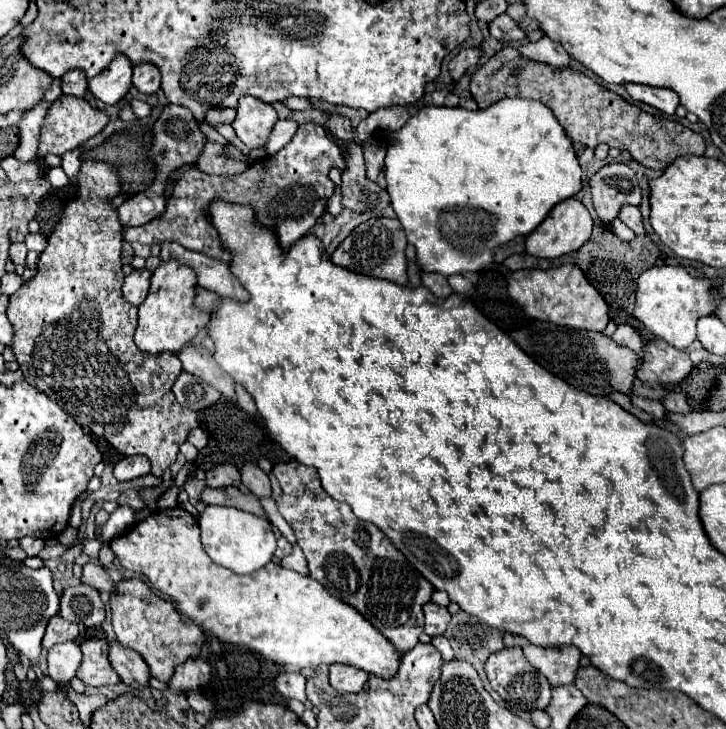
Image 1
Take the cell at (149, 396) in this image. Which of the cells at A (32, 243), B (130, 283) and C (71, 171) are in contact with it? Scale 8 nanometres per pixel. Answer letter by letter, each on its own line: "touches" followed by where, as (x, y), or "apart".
A: touches (45, 247)
B: touches (123, 295)
C: touches (77, 174)

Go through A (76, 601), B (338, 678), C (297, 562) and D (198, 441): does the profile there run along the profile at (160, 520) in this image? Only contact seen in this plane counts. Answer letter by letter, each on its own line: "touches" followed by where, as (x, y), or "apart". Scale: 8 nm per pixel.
A: apart
B: touches (351, 666)
C: touches (291, 569)
D: apart

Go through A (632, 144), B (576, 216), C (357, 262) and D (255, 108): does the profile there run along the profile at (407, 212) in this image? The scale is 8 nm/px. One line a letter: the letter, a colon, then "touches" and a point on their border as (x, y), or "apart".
A: touches (539, 102)
B: touches (547, 214)
C: touches (403, 230)
D: apart

